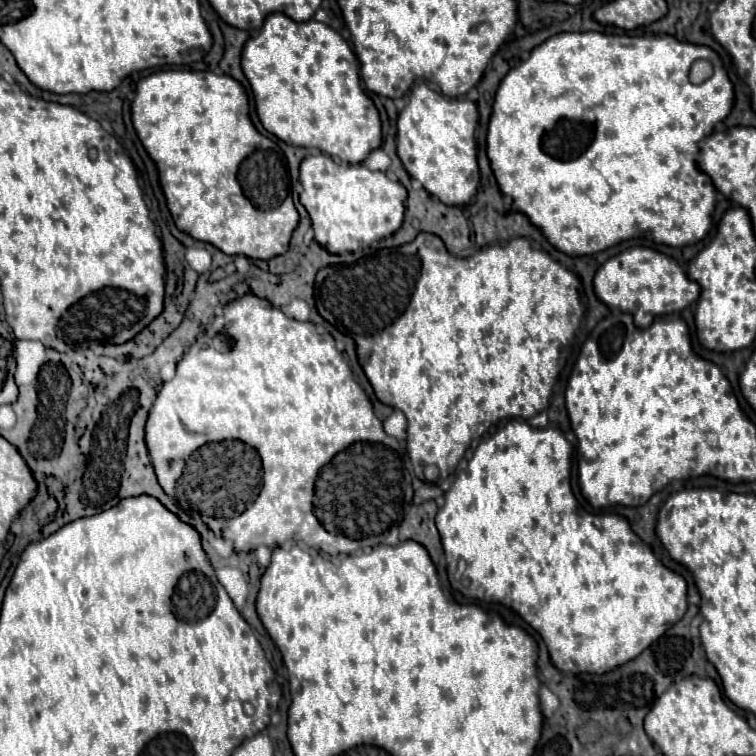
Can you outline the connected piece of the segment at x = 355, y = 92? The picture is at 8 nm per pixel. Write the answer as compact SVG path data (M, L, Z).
M271 14L261 32L245 44L241 66L255 94L259 120L283 142L315 146L349 164L361 164L371 150L381 146L381 116L373 100L361 88L361 64L349 42L331 26L317 20L297 24L285 14Z

